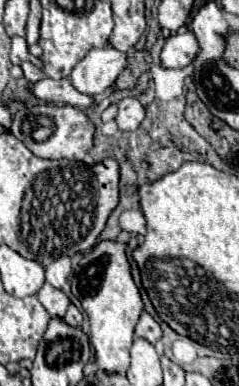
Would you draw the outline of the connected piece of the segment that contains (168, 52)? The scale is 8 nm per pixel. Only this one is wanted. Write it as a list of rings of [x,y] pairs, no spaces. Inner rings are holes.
[[[191,31],[175,33],[165,41],[161,51],[161,65],[167,69],[185,69],[197,55],[197,39]]]

